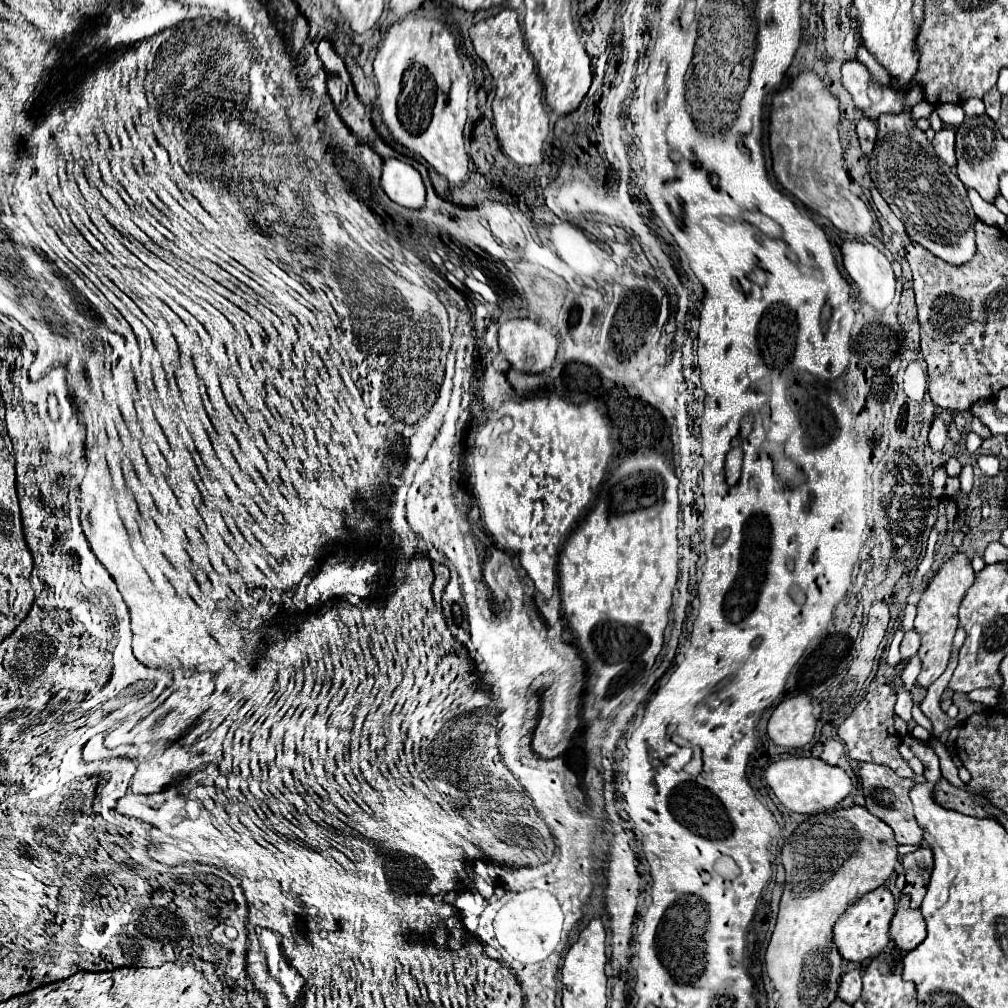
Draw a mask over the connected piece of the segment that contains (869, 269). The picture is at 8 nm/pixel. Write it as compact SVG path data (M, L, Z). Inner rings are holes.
M844 241L842 243L844 269L856 283L862 299L882 311L886 309L896 293L896 277L892 263L872 243Z

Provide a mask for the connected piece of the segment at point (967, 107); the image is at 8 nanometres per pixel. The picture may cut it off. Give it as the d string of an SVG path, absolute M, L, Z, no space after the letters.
M968 99L966 103L962 103L962 109L968 117L972 115L984 115L984 103L982 99Z

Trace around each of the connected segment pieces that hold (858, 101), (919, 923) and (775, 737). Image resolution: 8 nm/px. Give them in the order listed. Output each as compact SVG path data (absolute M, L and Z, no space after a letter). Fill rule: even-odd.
M846 61L842 65L842 83L844 89L852 95L854 105L868 119L878 119L878 115L882 115L884 111L898 113L922 101L922 93L896 93L890 86L876 83L860 61Z
M902 895L898 901L896 915L890 923L890 939L904 951L914 949L926 939L926 921L922 919L920 909L910 907L908 895Z
M798 695L782 701L770 721L768 721L768 737L774 745L800 749L808 745L814 737L816 719L812 715L812 699L808 695Z

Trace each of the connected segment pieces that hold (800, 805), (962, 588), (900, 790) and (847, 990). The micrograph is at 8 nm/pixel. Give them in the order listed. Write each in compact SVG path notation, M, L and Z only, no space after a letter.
M810 757L780 759L772 763L766 769L766 783L770 785L770 789L786 809L804 815L836 809L836 805L852 791L852 779L840 767L832 767L822 759L810 759Z
M954 553L948 561L942 563L942 567L936 571L936 575L930 579L920 603L918 603L918 615L914 621L914 629L922 637L920 645L920 659L922 659L922 671L918 675L918 685L920 687L930 687L946 669L948 659L950 659L950 649L952 649L952 639L958 627L958 607L964 597L964 593L970 589L974 583L974 569L970 565L968 555L964 553Z
M860 763L860 779L862 779L864 797L866 797L866 809L892 827L894 837L900 845L920 845L922 829L916 823L916 817L912 813L912 801L908 797L908 791L914 781L902 779L898 773L890 771L890 767L882 767L878 763Z
M854 969L854 971L850 971L850 973L846 973L842 977L840 989L838 989L838 997L852 1005L860 997L860 991L862 991L862 971Z

